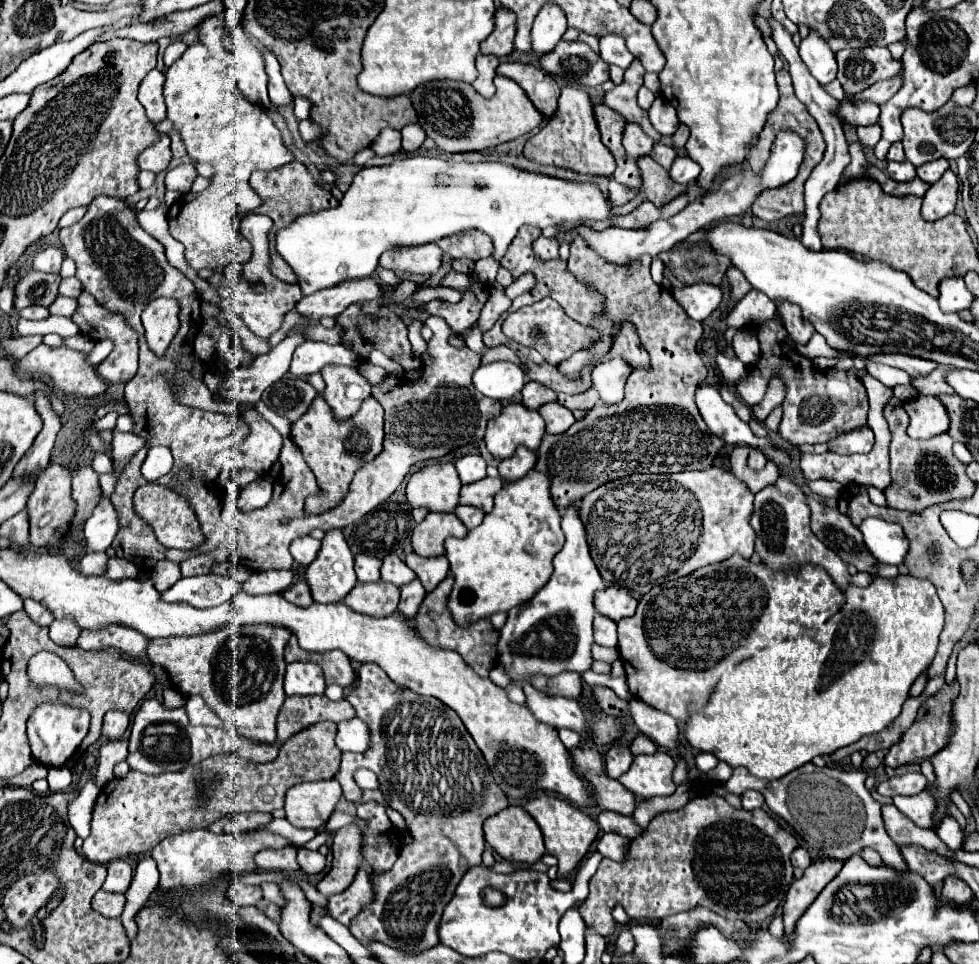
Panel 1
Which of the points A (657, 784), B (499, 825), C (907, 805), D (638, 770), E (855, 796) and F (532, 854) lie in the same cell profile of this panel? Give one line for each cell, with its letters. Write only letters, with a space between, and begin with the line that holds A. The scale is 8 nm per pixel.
A D
B F
C
E

